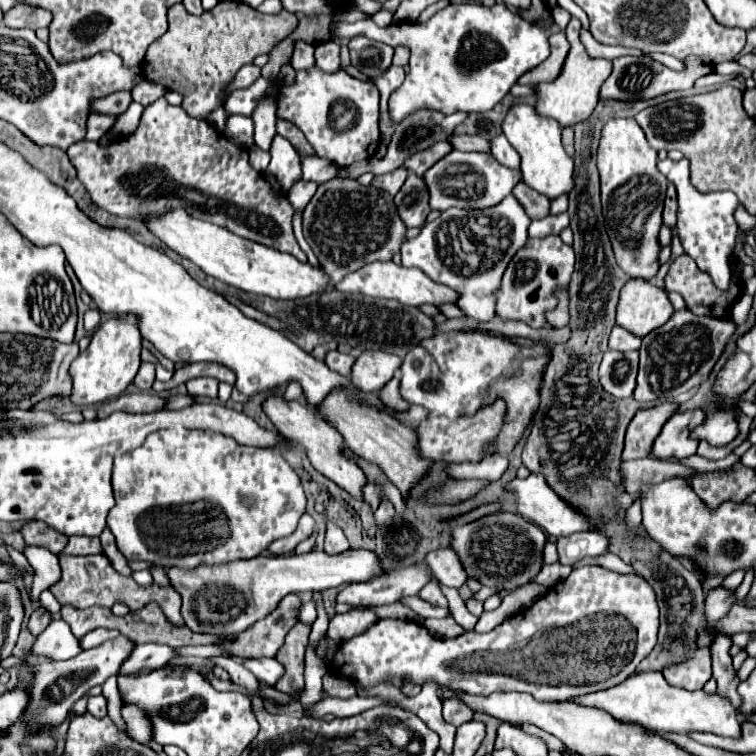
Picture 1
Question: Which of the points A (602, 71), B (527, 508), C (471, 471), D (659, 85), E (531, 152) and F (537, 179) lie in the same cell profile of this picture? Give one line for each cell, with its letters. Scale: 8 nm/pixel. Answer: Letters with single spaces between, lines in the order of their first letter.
A
B
C
D
E F

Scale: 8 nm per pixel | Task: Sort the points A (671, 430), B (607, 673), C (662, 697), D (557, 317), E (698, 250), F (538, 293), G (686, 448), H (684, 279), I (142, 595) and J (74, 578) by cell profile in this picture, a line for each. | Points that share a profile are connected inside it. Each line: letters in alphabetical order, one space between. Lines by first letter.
A G
B
C
D
E
F
H
I J

